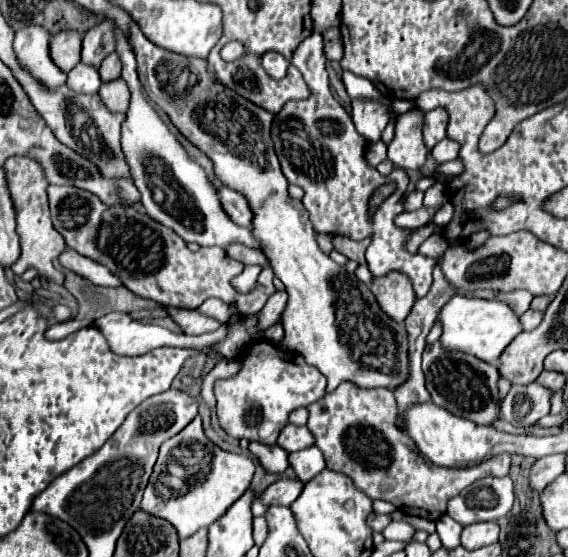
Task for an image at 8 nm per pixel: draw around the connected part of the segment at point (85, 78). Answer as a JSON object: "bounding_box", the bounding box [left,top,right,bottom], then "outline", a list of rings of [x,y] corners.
{"bounding_box":[68,63,102,93],"outline":[[[78,63],[70,73],[68,73],[68,87],[72,87],[72,91],[80,91],[80,93],[96,93],[98,87],[102,85],[98,69],[96,67],[88,67]]]}

